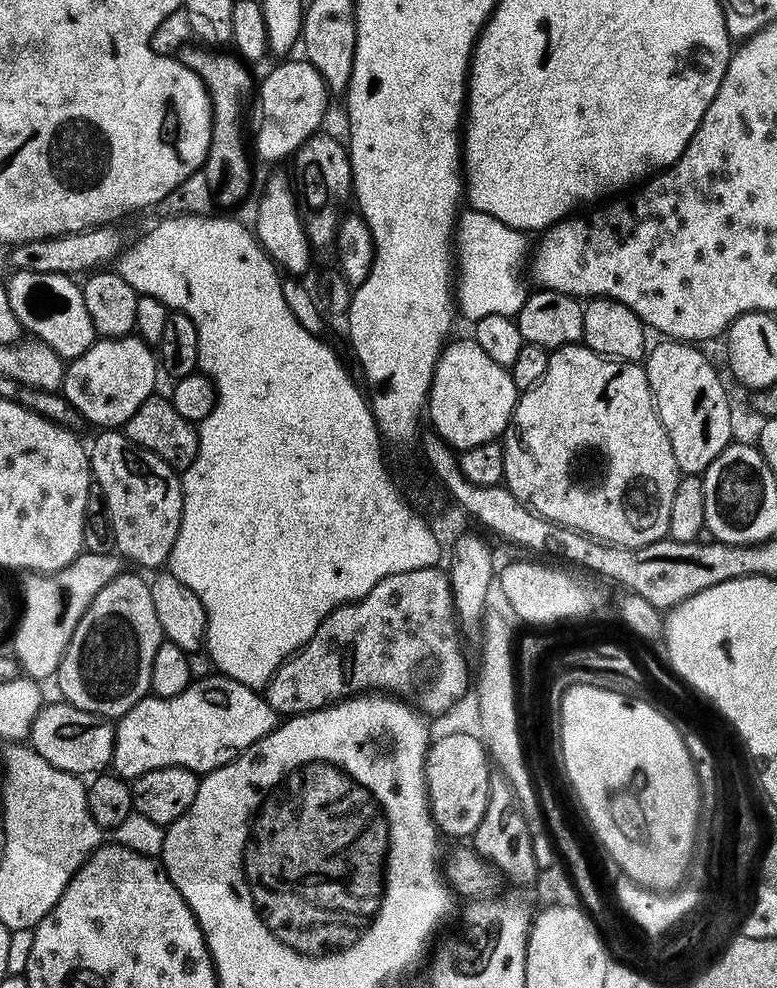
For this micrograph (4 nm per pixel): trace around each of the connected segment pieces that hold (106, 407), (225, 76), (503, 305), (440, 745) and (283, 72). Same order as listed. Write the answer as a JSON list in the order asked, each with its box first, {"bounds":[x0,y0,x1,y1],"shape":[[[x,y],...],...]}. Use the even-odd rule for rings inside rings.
[{"bounds":[62,336,157,430],"shape":[[[139,336],[100,338],[86,350],[86,354],[76,357],[65,367],[62,394],[87,423],[89,420],[97,424],[100,430],[116,430],[157,391],[156,372],[157,353],[153,345]]]},{"bounds":[151,7,254,138],"shape":[[[182,7],[168,14],[166,18],[159,23],[158,29],[151,35],[151,49],[156,54],[163,56],[171,56],[178,53],[178,58],[188,69],[194,70],[198,74],[201,81],[207,87],[208,96],[211,98],[212,108],[212,132],[221,138],[230,138],[235,131],[235,118],[243,109],[243,102],[251,92],[254,92],[254,80],[252,84],[252,76],[250,69],[243,59],[240,59],[235,53],[216,52],[214,50],[204,50],[202,48],[194,48],[192,46],[184,48],[179,52],[184,41],[186,41],[193,26],[196,26],[192,14]]]},{"bounds":[454,208,528,322],"shape":[[[471,208],[464,211],[459,215],[456,227],[458,273],[454,298],[457,309],[461,317],[464,316],[469,322],[493,314],[515,317],[528,295],[528,289],[525,288],[519,273],[523,264],[524,267],[526,264],[527,235],[516,228],[506,226],[490,214],[483,214],[482,211],[474,211]]]},{"bounds":[424,732,490,837],"shape":[[[448,732],[431,741],[428,754],[424,757],[424,781],[428,787],[428,811],[437,829],[448,836],[471,837],[486,814],[488,802],[488,777],[490,775],[490,757],[483,739],[472,737],[468,732]]]},{"bounds":[256,59,330,160],"shape":[[[290,59],[270,69],[258,84],[260,121],[256,124],[256,152],[264,160],[295,157],[296,151],[321,131],[320,123],[328,112],[330,91],[322,74],[308,59]]]}]

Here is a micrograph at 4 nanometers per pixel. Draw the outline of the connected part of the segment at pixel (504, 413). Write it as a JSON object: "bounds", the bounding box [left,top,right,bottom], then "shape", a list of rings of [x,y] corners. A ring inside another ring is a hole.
{"bounds":[426,338,519,452],"shape":[[[467,338],[467,340],[453,342],[445,345],[436,363],[431,390],[428,393],[426,412],[427,415],[430,414],[435,435],[442,437],[455,451],[461,452],[493,442],[507,431],[513,410],[519,400],[519,392],[514,386],[511,371],[494,361],[474,339]]]}

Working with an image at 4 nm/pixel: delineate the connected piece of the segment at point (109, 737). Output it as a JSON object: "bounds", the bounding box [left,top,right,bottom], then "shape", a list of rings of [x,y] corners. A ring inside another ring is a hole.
{"bounds":[30,702,116,777],"shape":[[[63,702],[41,707],[32,722],[30,747],[50,766],[83,777],[84,772],[100,772],[111,765],[112,741],[115,739],[116,729],[107,719]]]}

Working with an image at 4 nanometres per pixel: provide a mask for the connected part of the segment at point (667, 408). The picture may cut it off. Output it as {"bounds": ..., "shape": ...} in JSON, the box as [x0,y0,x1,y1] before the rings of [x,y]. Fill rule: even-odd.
{"bounds":[643,338,733,474],"shape":[[[664,338],[661,344],[651,345],[646,356],[643,370],[648,375],[652,398],[656,402],[656,413],[660,416],[662,426],[670,438],[670,450],[674,450],[674,462],[684,474],[703,474],[722,454],[722,450],[733,443],[730,430],[730,406],[727,405],[726,384],[720,381],[716,373],[717,365],[712,363],[691,343]]]}

